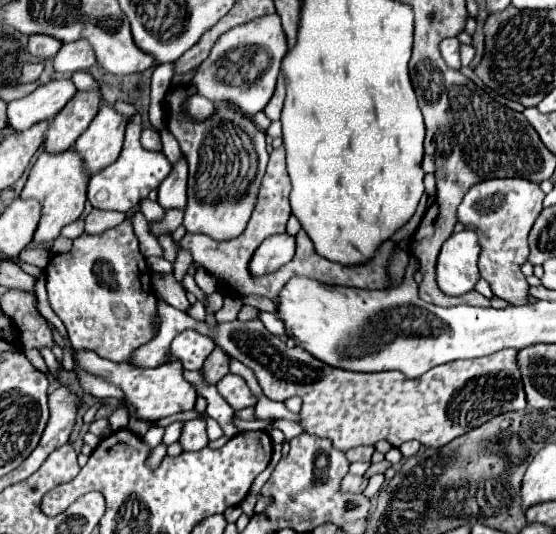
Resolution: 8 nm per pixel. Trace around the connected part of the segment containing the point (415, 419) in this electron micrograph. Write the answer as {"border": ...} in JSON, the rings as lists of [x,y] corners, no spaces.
{"border":[[[158,298],[156,308],[160,316],[160,332],[154,340],[132,354],[132,366],[156,368],[164,364],[170,354],[172,338],[186,328],[194,328],[200,334],[210,336],[216,346],[226,350],[232,358],[252,368],[258,384],[270,400],[282,402],[284,398],[300,396],[302,410],[298,422],[304,432],[330,438],[336,450],[342,452],[356,446],[370,446],[378,440],[386,440],[394,448],[408,440],[418,440],[428,448],[442,448],[470,428],[476,428],[498,414],[524,410],[528,404],[520,366],[516,366],[516,350],[500,350],[474,360],[448,362],[444,366],[434,366],[418,378],[406,378],[398,372],[366,374],[328,366],[318,358],[312,358],[312,354],[306,354],[302,346],[288,348],[286,342],[270,334],[260,320],[232,320],[210,330],[206,322],[190,318],[174,306],[168,306],[162,298]]]}

